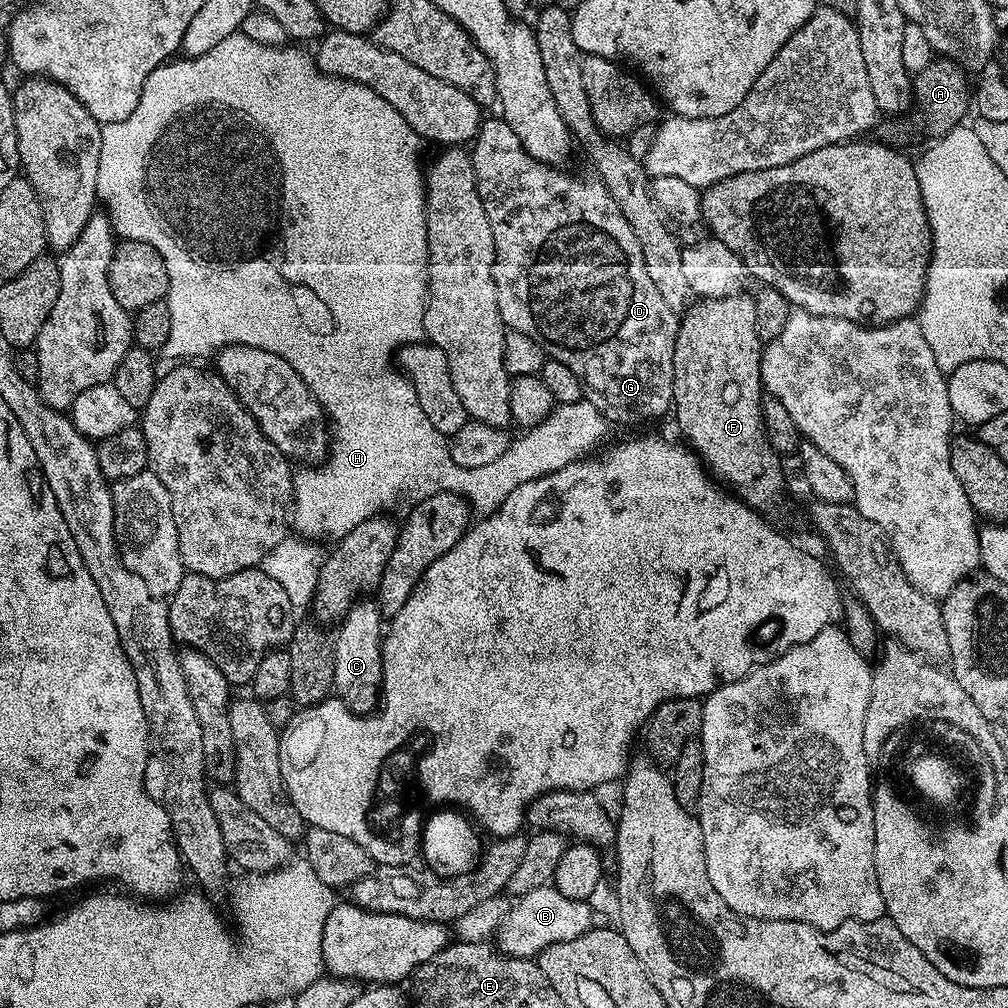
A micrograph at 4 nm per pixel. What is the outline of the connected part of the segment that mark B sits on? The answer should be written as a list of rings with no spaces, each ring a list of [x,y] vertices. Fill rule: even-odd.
[[[554,886],[530,890],[513,903],[495,934],[495,943],[505,956],[539,957],[546,946],[554,942],[570,942],[570,938],[578,938],[593,927],[592,906],[587,900],[566,898],[566,894]]]

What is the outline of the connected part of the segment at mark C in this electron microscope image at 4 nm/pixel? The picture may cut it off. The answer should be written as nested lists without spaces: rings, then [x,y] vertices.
[[[357,599],[348,609],[340,628],[334,632],[334,682],[335,691],[344,705],[357,716],[367,716],[377,711],[381,703],[384,683],[384,654],[382,651],[382,613],[375,599]]]

